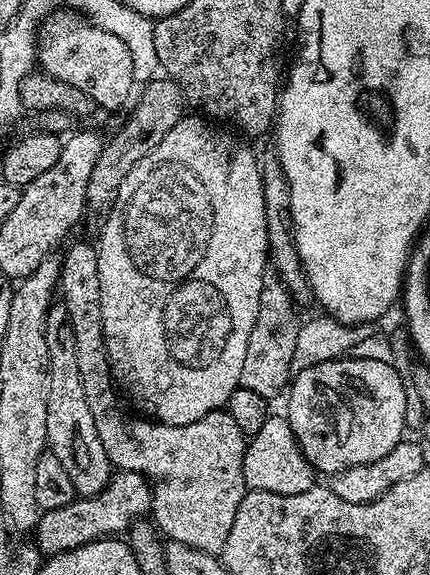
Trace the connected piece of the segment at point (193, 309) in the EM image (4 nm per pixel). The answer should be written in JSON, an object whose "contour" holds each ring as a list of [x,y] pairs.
{"contour":[[[185,118],[142,158],[126,174],[122,190],[106,218],[104,228],[98,234],[98,282],[102,286],[102,330],[108,361],[112,367],[112,378],[125,393],[136,399],[136,404],[145,417],[155,418],[162,424],[186,426],[206,418],[206,414],[221,411],[227,405],[230,394],[240,387],[239,375],[242,362],[245,361],[246,346],[250,332],[258,318],[259,299],[262,296],[264,277],[270,268],[268,258],[268,235],[266,234],[266,202],[264,187],[260,177],[260,162],[257,153],[252,153],[243,139],[235,135],[227,136],[224,132],[215,132],[207,119],[191,120]]]}

